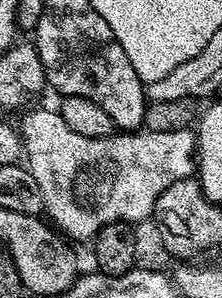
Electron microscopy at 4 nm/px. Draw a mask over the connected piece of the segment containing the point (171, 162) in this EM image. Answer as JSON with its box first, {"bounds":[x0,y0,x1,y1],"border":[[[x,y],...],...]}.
{"bounds":[20,108,196,242],"border":[[[38,108],[23,118],[20,135],[24,143],[25,159],[30,159],[28,169],[43,194],[45,215],[71,241],[90,242],[106,224],[149,217],[162,191],[172,182],[187,179],[196,168],[196,136],[190,128],[171,132],[137,130],[104,138],[84,138],[84,134],[68,130],[68,122],[64,122],[61,111],[49,112],[46,108]]]}

